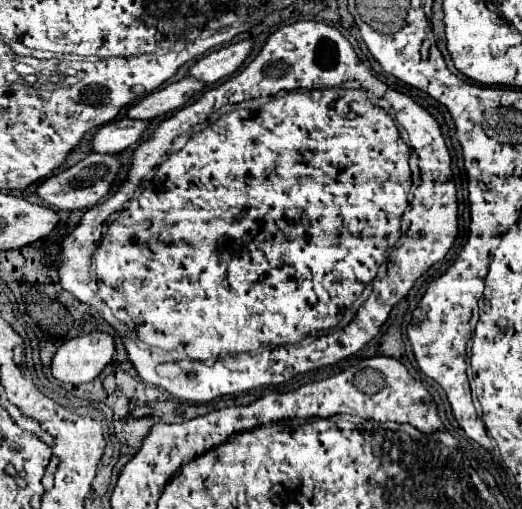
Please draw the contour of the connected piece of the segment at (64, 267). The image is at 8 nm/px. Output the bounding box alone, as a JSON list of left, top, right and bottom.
[58,20,458,404]

